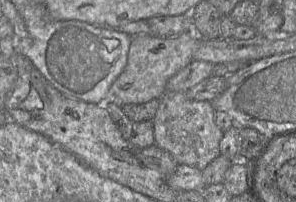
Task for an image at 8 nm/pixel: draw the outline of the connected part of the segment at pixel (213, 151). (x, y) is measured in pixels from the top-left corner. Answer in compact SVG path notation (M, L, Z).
M166 92L152 120L155 145L167 151L178 165L187 165L203 171L220 155L223 132L215 123L215 109L209 101L192 101L185 92Z

